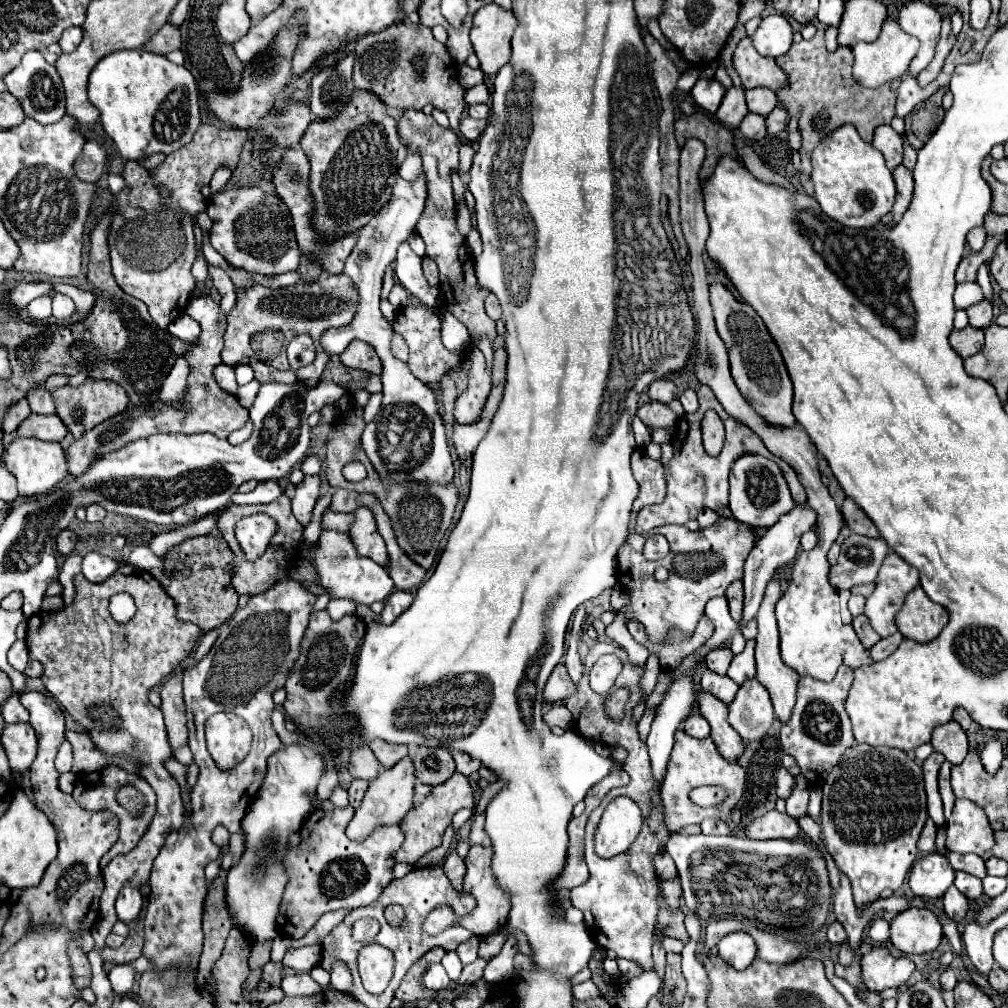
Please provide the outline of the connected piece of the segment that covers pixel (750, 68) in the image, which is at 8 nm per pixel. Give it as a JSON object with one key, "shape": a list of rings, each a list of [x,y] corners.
{"shape":[[[746,37],[738,43],[732,63],[742,79],[744,89],[768,87],[768,89],[776,91],[786,85],[786,73],[776,65],[776,61],[772,57],[760,55],[754,49],[750,37]]]}

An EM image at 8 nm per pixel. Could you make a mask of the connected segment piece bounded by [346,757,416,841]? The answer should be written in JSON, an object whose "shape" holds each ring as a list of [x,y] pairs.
{"shape":[[[404,757],[402,761],[398,761],[394,767],[386,769],[384,773],[380,773],[368,787],[360,807],[354,811],[352,821],[348,823],[348,837],[352,841],[364,841],[376,827],[382,825],[396,825],[404,819],[404,815],[412,809],[412,795],[414,795],[414,763],[410,757]]]}

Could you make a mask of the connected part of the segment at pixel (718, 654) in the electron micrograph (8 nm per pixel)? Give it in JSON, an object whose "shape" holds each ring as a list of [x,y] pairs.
{"shape":[[[714,649],[714,651],[710,651],[710,653],[706,655],[704,663],[706,663],[706,667],[708,667],[710,671],[714,671],[714,673],[718,673],[718,675],[726,675],[732,657],[734,657],[734,655],[732,655],[730,649]]]}

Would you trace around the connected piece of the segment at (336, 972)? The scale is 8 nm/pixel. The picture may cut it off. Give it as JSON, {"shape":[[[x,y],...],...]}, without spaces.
{"shape":[[[336,961],[332,965],[330,975],[332,975],[332,987],[334,989],[338,989],[338,991],[348,991],[350,989],[352,981],[350,981],[350,973],[348,973],[346,965],[340,965],[340,961]]]}

